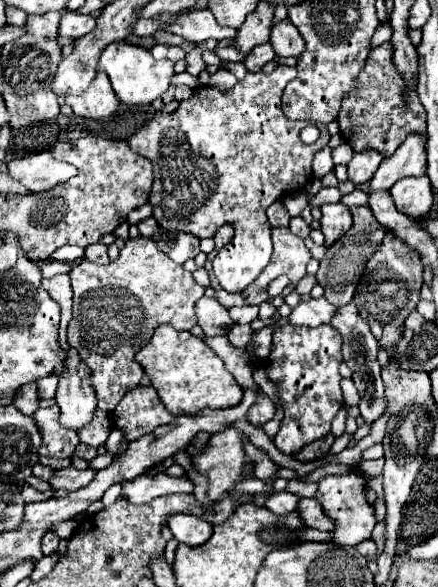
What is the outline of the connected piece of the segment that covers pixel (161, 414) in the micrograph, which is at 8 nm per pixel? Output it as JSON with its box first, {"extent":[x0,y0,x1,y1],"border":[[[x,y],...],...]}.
{"extent":[113,387,173,441],"border":[[[135,387],[131,393],[125,393],[123,401],[117,405],[113,421],[129,441],[135,441],[147,433],[153,433],[159,425],[173,421],[173,415],[167,413],[155,389]]]}

